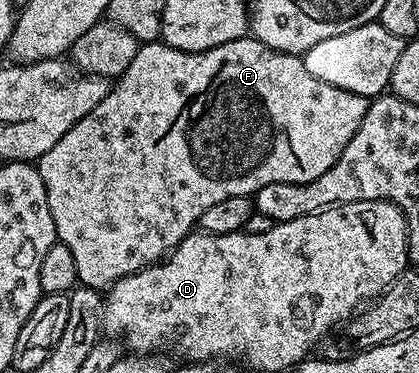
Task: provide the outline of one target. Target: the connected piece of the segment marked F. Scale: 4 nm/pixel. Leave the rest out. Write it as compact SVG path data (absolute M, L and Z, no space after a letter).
M252 37L227 41L212 47L210 51L180 51L164 41L140 44L131 65L127 65L123 74L110 86L107 97L103 97L103 101L99 101L99 105L95 105L95 109L91 109L83 121L67 129L55 146L43 153L35 163L39 177L43 177L43 189L47 189L47 205L51 209L51 221L55 221L58 240L67 245L71 258L75 260L78 284L108 289L123 277L166 258L173 248L181 244L183 237L187 237L198 226L203 213L227 197L252 197L259 189L263 189L263 185L306 183L315 181L315 177L323 177L323 173L327 173L327 169L339 161L343 149L347 149L347 141L355 137L359 125L363 125L369 104L366 96L327 85L327 81L319 81L319 77L311 77L302 56L273 51Z

